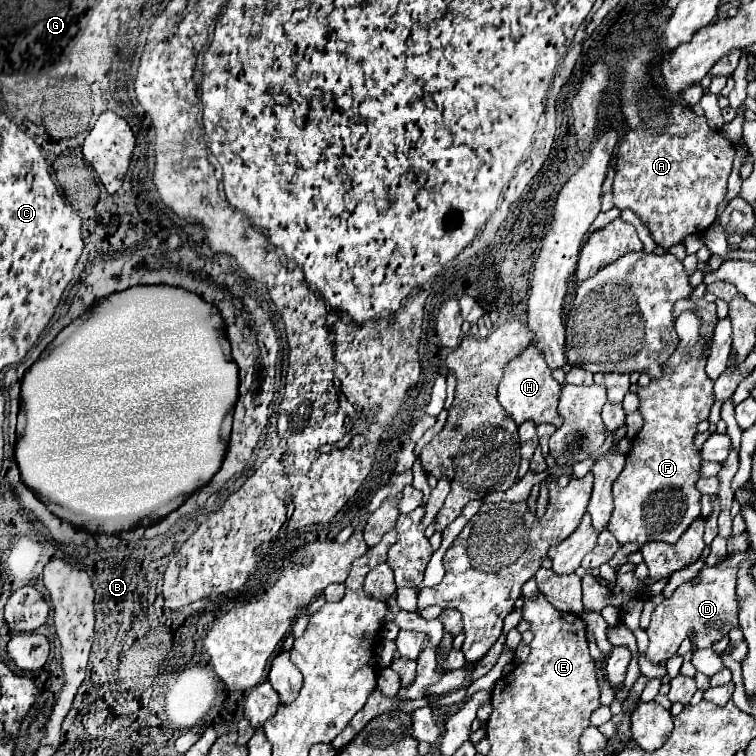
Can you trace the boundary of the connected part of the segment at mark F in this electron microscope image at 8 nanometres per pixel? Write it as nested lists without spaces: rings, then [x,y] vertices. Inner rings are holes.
[[[684,311],[676,321],[680,343],[664,363],[662,377],[638,389],[644,427],[632,441],[624,471],[612,485],[614,513],[608,529],[620,543],[620,549],[608,561],[612,571],[628,563],[628,555],[640,551],[648,541],[676,543],[690,523],[700,517],[702,493],[696,489],[696,481],[700,479],[702,455],[694,445],[694,435],[698,423],[708,419],[714,403],[714,383],[704,371],[708,339],[700,333],[700,327],[702,323],[695,320],[694,313]]]

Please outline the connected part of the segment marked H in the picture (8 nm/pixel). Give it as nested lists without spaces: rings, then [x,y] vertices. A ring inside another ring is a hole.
[[[530,345],[524,349],[518,357],[514,357],[504,371],[504,377],[498,387],[498,401],[504,407],[504,411],[516,421],[516,425],[522,425],[524,421],[540,423],[552,423],[556,427],[562,425],[562,417],[558,413],[558,401],[560,401],[560,385],[552,379],[552,371],[544,361],[544,355]]]

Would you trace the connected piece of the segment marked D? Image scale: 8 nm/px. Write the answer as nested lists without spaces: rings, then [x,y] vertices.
[[[746,553],[728,555],[722,563],[714,565],[714,567],[704,567],[698,573],[698,585],[694,585],[692,581],[682,583],[670,599],[656,605],[650,627],[646,629],[648,639],[650,639],[646,657],[652,663],[664,663],[668,657],[672,657],[678,651],[680,643],[690,633],[696,635],[698,649],[712,647],[714,641],[718,641],[722,635],[728,635],[728,631],[738,623],[736,571],[738,571],[742,557],[746,557]]]

